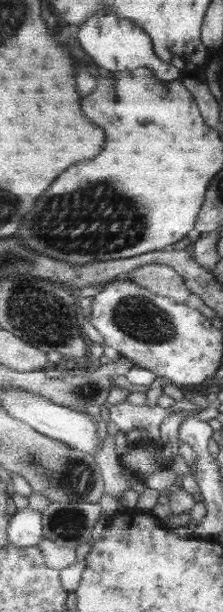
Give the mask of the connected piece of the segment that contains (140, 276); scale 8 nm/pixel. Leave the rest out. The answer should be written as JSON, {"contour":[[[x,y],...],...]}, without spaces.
{"contour":[[[161,263],[140,266],[132,270],[127,277],[138,284],[138,287],[144,287],[156,295],[173,299],[176,303],[184,304],[190,294],[182,276]]]}

